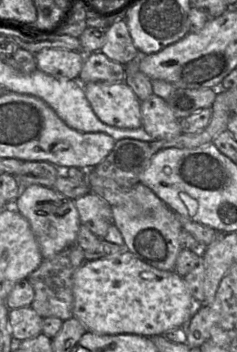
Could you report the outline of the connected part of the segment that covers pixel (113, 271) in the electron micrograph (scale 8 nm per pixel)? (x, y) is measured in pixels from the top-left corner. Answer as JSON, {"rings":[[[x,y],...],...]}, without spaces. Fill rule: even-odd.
{"rings":[[[127,250],[112,257],[85,261],[74,273],[73,296],[73,318],[79,320],[88,332],[100,335],[161,336],[171,329],[185,327],[197,306],[183,277],[175,271],[152,267]]]}

